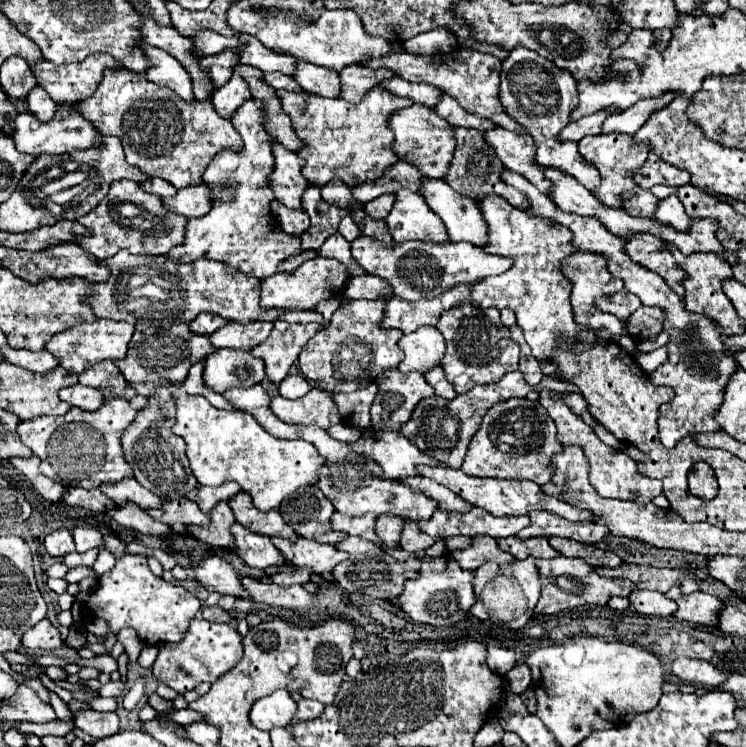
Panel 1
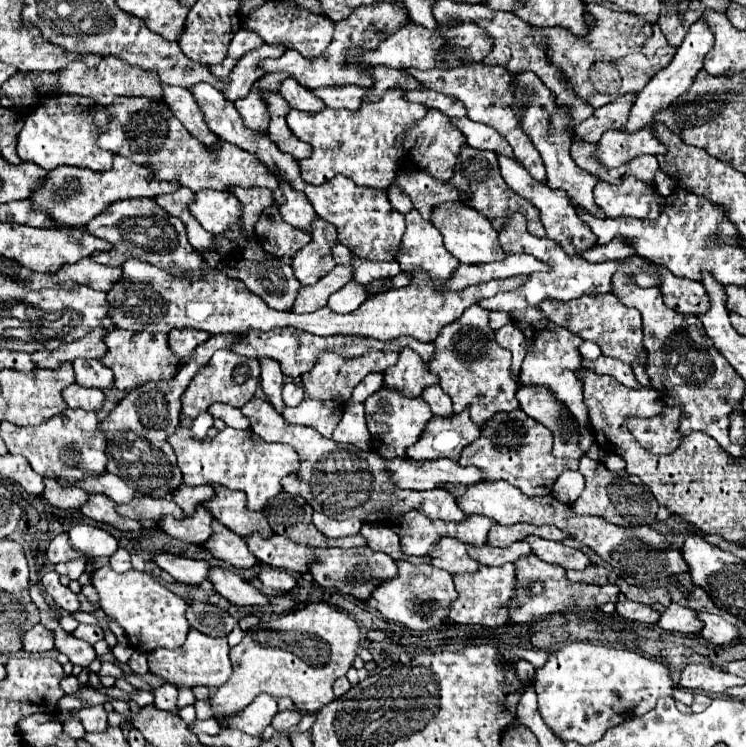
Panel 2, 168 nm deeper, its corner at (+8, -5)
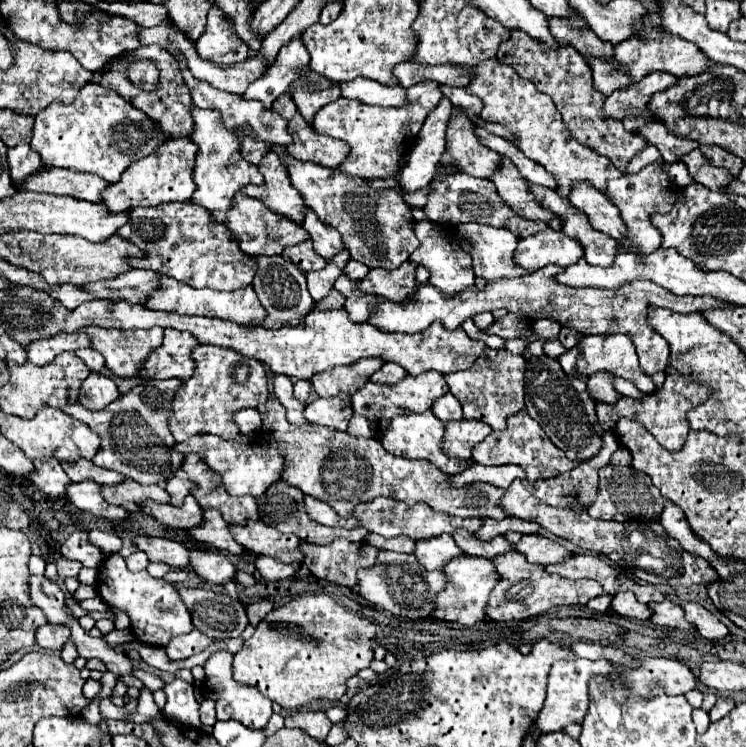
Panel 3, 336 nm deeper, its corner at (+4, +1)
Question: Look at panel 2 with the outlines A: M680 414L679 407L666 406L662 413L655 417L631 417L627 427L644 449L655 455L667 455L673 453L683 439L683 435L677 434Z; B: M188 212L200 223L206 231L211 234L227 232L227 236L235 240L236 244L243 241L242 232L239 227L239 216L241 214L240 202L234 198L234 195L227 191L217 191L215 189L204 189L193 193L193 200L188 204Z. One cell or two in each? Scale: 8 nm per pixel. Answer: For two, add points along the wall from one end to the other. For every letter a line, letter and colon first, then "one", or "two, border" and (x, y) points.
A: one
B: one

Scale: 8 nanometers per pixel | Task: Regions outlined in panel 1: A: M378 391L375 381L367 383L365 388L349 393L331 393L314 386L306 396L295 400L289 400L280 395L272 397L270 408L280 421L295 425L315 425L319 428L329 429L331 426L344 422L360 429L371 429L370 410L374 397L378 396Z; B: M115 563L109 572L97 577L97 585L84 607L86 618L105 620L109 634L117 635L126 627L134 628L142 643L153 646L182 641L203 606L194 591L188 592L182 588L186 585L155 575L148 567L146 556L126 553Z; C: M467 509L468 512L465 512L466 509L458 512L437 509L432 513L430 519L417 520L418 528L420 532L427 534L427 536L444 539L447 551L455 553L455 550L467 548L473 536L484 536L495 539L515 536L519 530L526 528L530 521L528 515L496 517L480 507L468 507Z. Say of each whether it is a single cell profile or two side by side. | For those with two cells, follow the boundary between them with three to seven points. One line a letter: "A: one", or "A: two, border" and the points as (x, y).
A: two, border (332, 393), (331, 398), (337, 406), (342, 421)
B: one
C: two, border (470, 537), (466, 535), (453, 535), (445, 541)

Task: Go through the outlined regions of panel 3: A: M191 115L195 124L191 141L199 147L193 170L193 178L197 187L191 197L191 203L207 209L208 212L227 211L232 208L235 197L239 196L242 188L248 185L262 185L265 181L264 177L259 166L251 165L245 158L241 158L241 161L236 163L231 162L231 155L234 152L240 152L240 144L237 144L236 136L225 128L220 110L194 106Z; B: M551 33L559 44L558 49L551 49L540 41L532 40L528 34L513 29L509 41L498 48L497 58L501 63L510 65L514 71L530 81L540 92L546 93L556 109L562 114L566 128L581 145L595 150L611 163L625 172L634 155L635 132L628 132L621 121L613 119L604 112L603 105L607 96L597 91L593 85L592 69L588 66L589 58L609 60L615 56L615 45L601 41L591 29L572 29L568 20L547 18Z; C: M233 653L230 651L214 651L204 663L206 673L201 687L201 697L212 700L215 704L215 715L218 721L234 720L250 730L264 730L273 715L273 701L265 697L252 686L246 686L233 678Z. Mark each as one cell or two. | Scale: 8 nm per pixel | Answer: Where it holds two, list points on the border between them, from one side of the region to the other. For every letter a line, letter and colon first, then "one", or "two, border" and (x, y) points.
A: one
B: two, border (560, 47), (571, 46), (587, 59)
C: one

